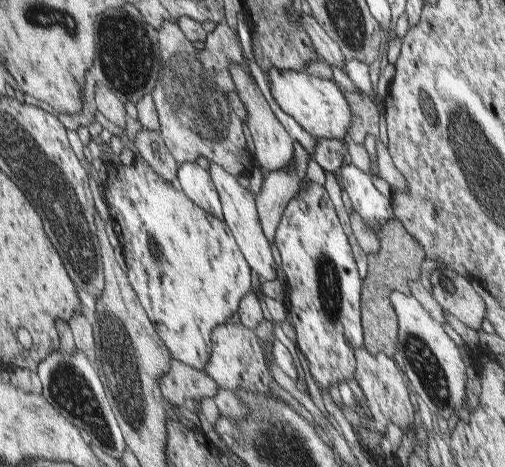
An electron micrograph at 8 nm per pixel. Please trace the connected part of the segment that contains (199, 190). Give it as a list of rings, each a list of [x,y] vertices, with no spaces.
[[[196,162],[181,163],[177,166],[176,179],[180,189],[206,213],[212,214],[216,219],[221,219],[223,213],[216,197],[215,184]]]

